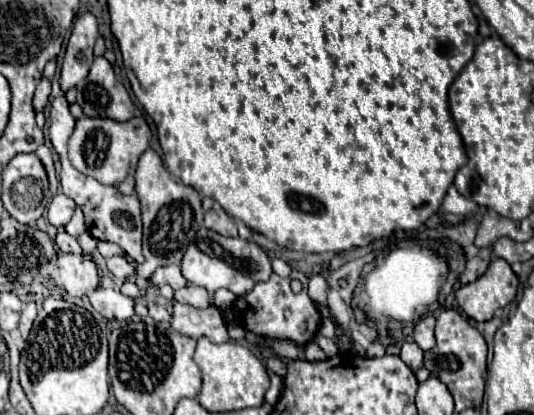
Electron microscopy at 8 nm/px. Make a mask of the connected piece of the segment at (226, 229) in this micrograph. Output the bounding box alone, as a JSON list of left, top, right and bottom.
[204,205,238,237]

